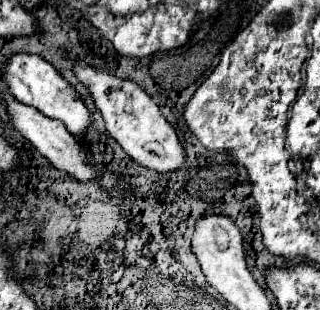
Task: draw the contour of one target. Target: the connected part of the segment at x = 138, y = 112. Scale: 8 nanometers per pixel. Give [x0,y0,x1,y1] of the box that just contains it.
[74,63,186,173]

